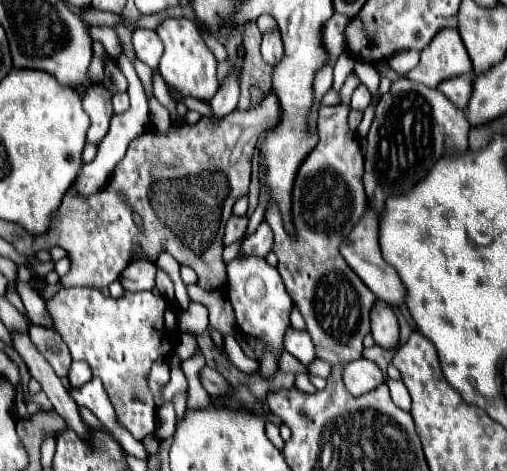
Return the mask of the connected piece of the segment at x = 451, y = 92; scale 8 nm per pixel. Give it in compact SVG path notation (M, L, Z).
M465 74L465 76L457 76L457 78L449 78L449 80L443 80L437 90L443 92L443 96L447 100L451 100L457 108L465 110L467 102L469 102L469 96L471 96L471 74Z

